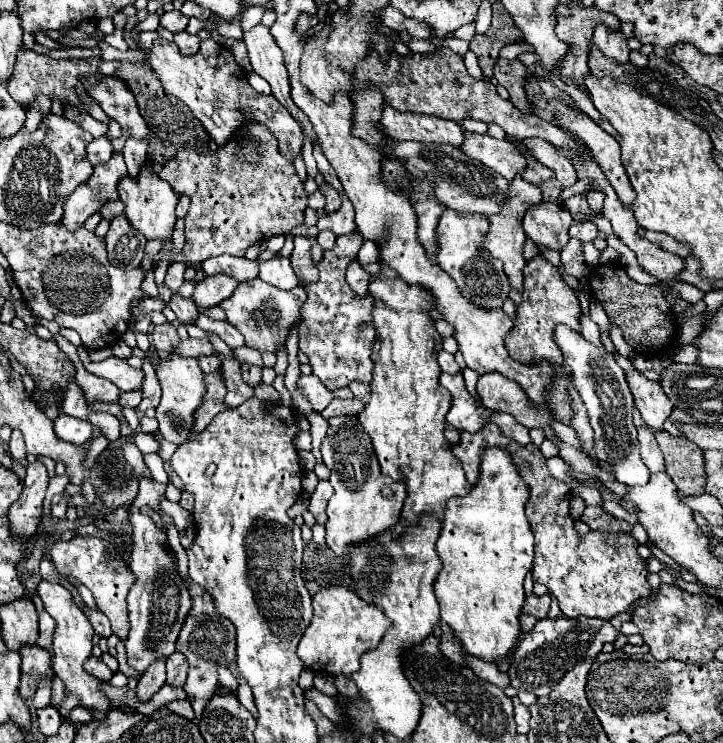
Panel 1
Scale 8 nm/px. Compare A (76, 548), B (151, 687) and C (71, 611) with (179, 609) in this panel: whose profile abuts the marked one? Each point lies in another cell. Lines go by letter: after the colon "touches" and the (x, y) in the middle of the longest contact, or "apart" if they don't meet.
A: touches (126, 601)
B: touches (151, 664)
C: apart

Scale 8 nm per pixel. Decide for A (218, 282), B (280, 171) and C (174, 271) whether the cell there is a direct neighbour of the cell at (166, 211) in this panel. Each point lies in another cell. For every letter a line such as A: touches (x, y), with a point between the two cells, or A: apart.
A: apart
B: touches (167, 182)
C: apart

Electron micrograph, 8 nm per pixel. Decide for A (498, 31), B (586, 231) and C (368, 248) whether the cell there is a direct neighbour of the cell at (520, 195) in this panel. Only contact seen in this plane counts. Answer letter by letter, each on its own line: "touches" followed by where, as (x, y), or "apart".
A: apart
B: apart
C: apart

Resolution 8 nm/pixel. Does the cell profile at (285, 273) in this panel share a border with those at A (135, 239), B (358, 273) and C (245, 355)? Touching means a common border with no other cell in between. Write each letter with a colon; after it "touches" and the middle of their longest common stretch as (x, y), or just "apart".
A: apart
B: apart
C: apart

